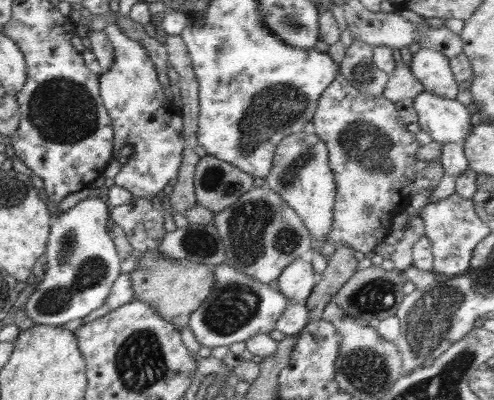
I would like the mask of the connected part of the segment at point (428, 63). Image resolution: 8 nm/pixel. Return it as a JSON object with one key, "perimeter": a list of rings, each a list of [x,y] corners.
{"perimeter":[[[420,48],[411,59],[411,72],[424,87],[424,92],[455,99],[459,87],[448,64],[449,57],[438,51]]]}

